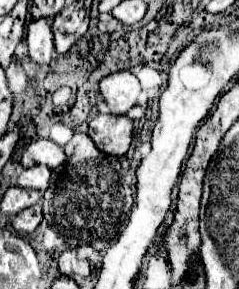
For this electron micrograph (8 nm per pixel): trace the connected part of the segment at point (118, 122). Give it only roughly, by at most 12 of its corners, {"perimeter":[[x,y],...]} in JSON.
{"perimeter":[[97,114],[87,134],[101,152],[123,156],[131,146],[133,120]]}

